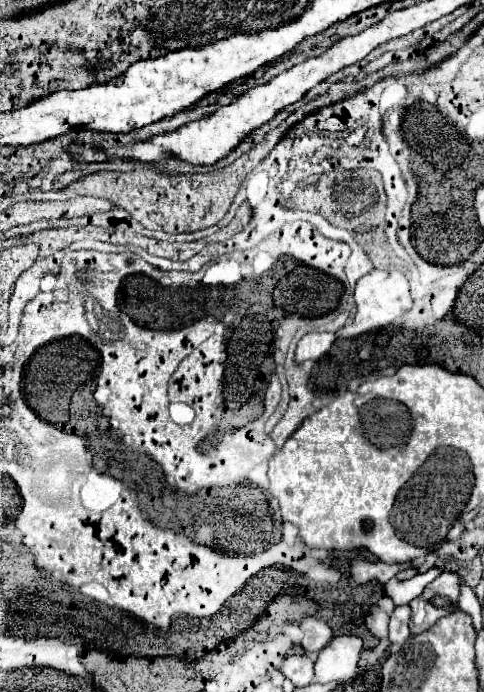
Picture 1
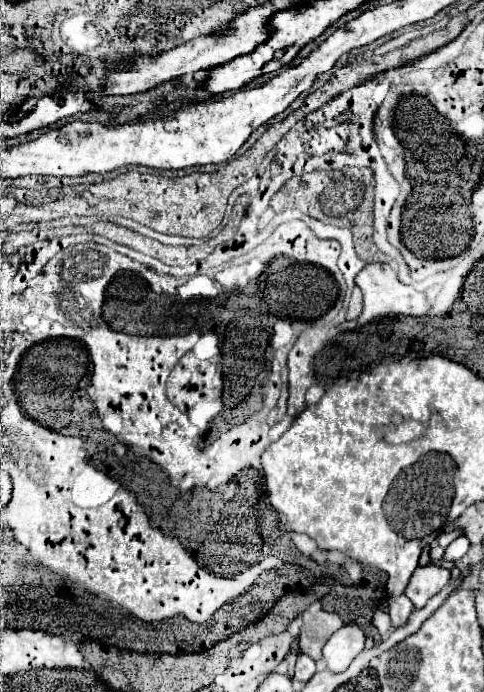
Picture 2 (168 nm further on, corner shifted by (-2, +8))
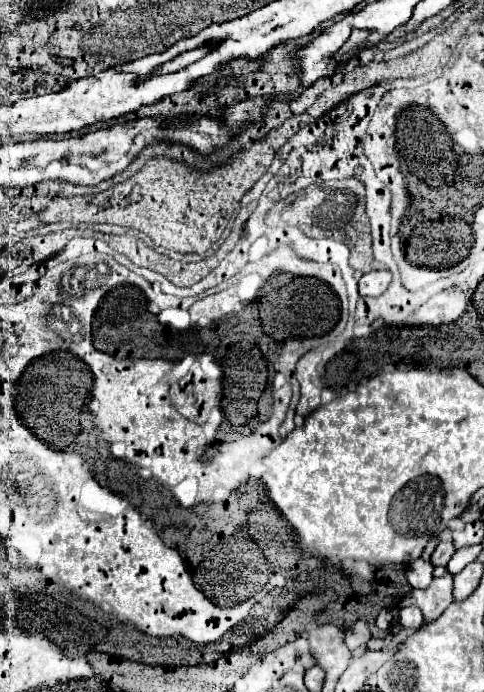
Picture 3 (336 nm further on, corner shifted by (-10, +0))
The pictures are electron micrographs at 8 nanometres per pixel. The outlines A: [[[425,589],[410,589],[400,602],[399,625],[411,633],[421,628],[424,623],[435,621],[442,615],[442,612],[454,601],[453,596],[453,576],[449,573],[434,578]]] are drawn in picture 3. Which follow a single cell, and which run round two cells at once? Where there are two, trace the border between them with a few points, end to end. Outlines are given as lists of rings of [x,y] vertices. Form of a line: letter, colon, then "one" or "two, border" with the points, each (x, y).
A: two, border (400, 607), (415, 605), (421, 611), (425, 622)

